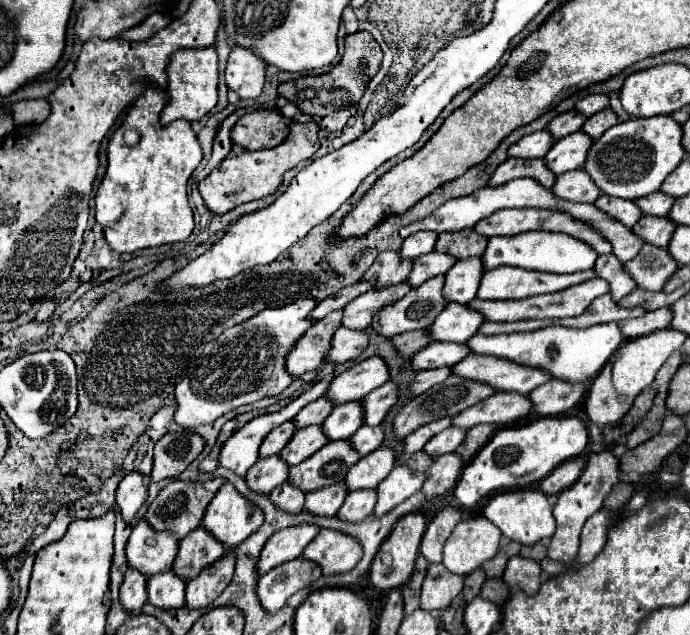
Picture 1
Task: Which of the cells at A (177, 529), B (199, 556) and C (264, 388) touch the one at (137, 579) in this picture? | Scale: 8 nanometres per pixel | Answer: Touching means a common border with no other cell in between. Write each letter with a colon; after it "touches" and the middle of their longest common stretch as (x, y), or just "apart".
A: apart
B: apart
C: apart

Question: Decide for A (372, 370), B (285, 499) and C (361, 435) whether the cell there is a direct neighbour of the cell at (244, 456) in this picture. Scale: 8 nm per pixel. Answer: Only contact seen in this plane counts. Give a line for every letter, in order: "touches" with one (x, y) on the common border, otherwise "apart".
A: touches (328, 385)
B: apart
C: apart

